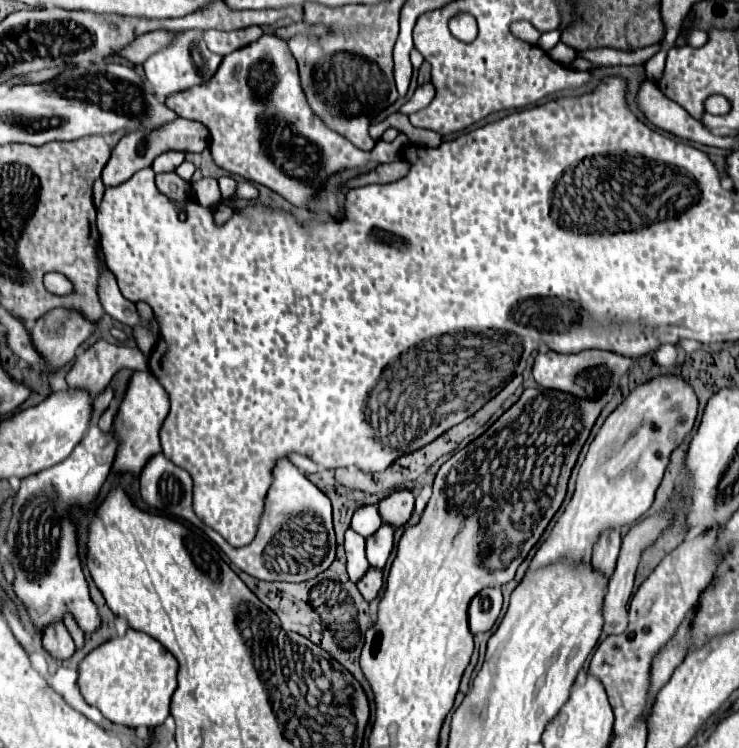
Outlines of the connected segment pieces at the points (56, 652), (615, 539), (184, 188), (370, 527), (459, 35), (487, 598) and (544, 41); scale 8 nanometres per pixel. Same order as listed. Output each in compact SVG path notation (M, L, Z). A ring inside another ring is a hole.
M53 622L43 630L43 648L59 660L67 660L75 652L73 638L63 622Z
M617 530L603 534L593 548L591 564L605 578L611 578L611 574L613 574L613 568L615 568L617 558L619 558L619 548L621 548L621 536Z
M175 172L171 174L159 174L157 176L157 188L167 196L171 198L173 202L177 202L179 206L185 206L189 202L189 196L191 196L191 184L181 180Z
M359 506L353 514L353 522L351 522L351 528L355 532L359 532L361 536L371 536L379 530L379 526L383 524L381 516L379 516L379 510L377 506Z
M469 13L458 14L456 23L449 23L449 29L457 39L467 43L472 42L478 34L477 22Z
M499 588L481 590L469 604L469 628L473 634L487 632L499 618L503 596Z
M551 30L551 32L545 32L543 34L543 38L539 40L539 48L541 50L545 50L545 52L549 52L557 42L559 42L559 38L561 38L561 30Z

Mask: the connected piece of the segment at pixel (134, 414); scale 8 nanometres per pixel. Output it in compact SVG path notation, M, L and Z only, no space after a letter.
M135 372L129 382L127 394L119 406L117 418L113 422L117 438L121 440L121 446L117 450L115 464L113 464L113 468L117 472L139 474L141 468L145 466L145 462L153 454L161 452L159 430L161 430L161 422L165 422L167 414L169 414L169 394L165 394L165 388L157 382L157 378L151 372Z

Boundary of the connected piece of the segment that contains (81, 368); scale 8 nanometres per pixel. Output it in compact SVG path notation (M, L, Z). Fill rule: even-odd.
M97 340L75 358L65 380L69 388L83 388L91 394L99 394L121 368L149 370L149 362L143 352L135 352L131 346L117 346Z

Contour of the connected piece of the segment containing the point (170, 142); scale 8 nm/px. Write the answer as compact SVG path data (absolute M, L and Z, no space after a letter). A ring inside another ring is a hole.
M177 118L173 122L169 122L167 126L161 126L159 130L137 130L137 132L131 132L127 136L123 136L119 140L119 144L113 148L111 152L111 158L101 174L101 180L103 184L109 188L109 186L119 186L121 182L127 182L135 172L143 170L145 166L151 166L153 160L163 154L165 150L181 150L181 152L203 152L207 148L207 142L209 142L209 132L205 130L203 124L199 122L191 122L191 120L185 120L185 118Z

